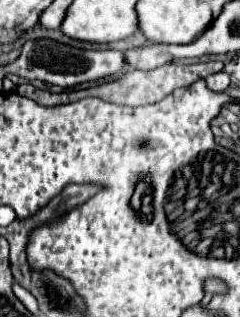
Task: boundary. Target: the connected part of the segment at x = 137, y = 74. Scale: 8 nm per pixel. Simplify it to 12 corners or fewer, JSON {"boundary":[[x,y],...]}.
{"boundary":[[220,61],[126,71],[116,81],[58,95],[30,83],[16,91],[40,105],[100,97],[150,105],[222,71]]}

